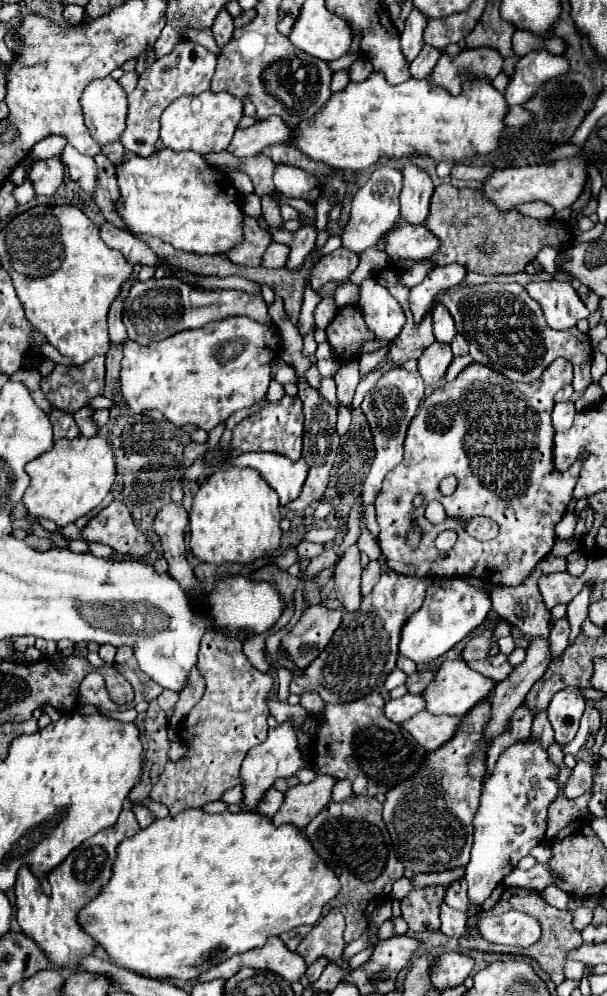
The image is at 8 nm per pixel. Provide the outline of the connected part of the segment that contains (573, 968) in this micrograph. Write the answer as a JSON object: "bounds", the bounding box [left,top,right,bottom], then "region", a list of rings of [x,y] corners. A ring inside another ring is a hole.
{"bounds":[563,962,585,980],"region":[[[567,962],[563,968],[563,974],[567,980],[581,980],[583,968],[585,968],[585,964],[581,964],[581,962]]]}

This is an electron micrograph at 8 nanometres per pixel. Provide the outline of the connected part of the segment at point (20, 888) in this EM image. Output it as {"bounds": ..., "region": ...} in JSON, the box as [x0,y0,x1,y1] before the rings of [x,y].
{"bounds":[15,808,139,974],"region":[[[125,808],[119,814],[119,820],[105,828],[103,832],[87,838],[83,844],[79,844],[55,870],[47,874],[47,882],[51,886],[51,894],[45,894],[41,890],[39,878],[27,868],[19,868],[17,872],[17,882],[15,882],[15,894],[17,894],[17,922],[21,930],[35,938],[39,948],[45,950],[47,958],[61,970],[73,974],[77,972],[79,958],[85,958],[87,954],[95,952],[95,940],[91,940],[89,934],[83,932],[83,928],[77,924],[77,912],[83,908],[89,900],[93,900],[103,884],[111,878],[111,866],[115,862],[115,848],[119,846],[121,840],[131,838],[133,834],[139,832],[139,824],[129,808]]]}

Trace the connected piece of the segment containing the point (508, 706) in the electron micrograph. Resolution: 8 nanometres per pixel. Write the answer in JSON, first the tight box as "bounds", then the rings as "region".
{"bounds":[485,638,551,742],"region":[[[533,638],[531,646],[527,648],[523,664],[513,668],[513,672],[493,690],[493,716],[485,730],[485,738],[489,742],[505,730],[509,716],[525,700],[527,690],[531,690],[531,686],[545,674],[549,662],[551,662],[549,638]]]}

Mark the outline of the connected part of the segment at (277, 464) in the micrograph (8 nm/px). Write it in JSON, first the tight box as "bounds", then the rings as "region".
{"bounds":[225,452,307,506],"region":[[[249,452],[249,454],[235,454],[225,460],[231,466],[247,466],[255,468],[263,480],[279,494],[281,506],[293,502],[301,488],[303,478],[307,478],[307,464],[303,460],[289,460],[271,452]]]}

